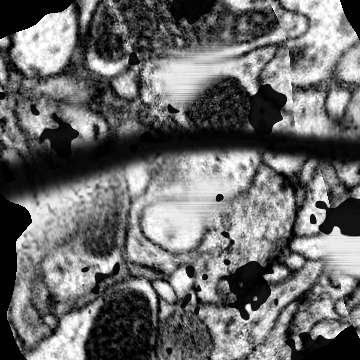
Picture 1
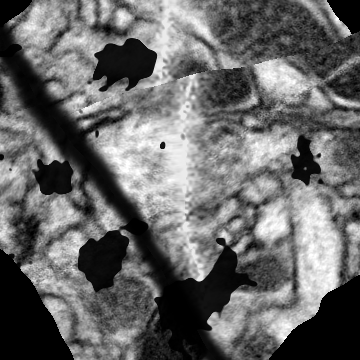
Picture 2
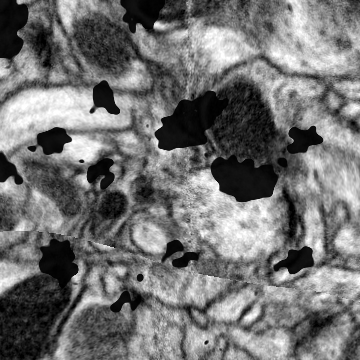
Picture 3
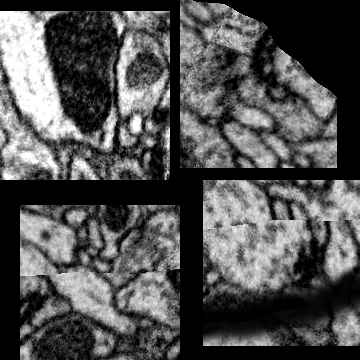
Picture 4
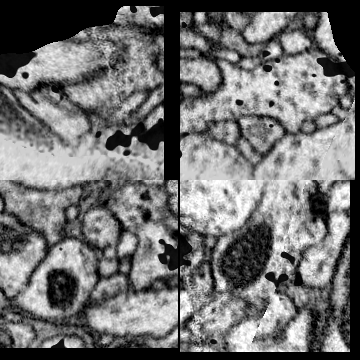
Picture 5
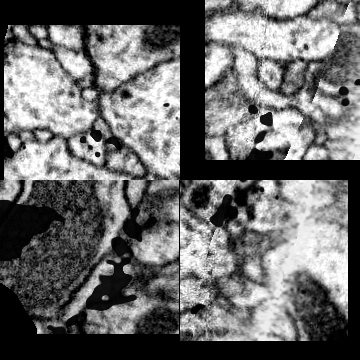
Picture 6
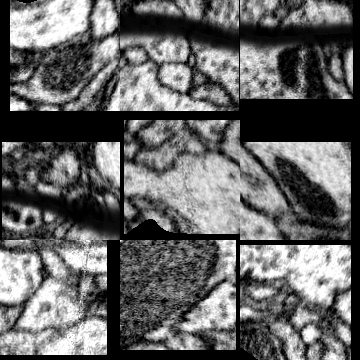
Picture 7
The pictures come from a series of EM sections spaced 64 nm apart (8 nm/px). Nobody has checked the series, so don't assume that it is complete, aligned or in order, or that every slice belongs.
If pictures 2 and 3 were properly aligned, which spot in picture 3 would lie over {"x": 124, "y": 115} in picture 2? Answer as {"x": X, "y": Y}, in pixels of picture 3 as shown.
{"x": 284, "y": 187}

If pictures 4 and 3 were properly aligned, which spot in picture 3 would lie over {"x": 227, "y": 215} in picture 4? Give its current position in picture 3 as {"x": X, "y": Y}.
{"x": 241, "y": 221}

